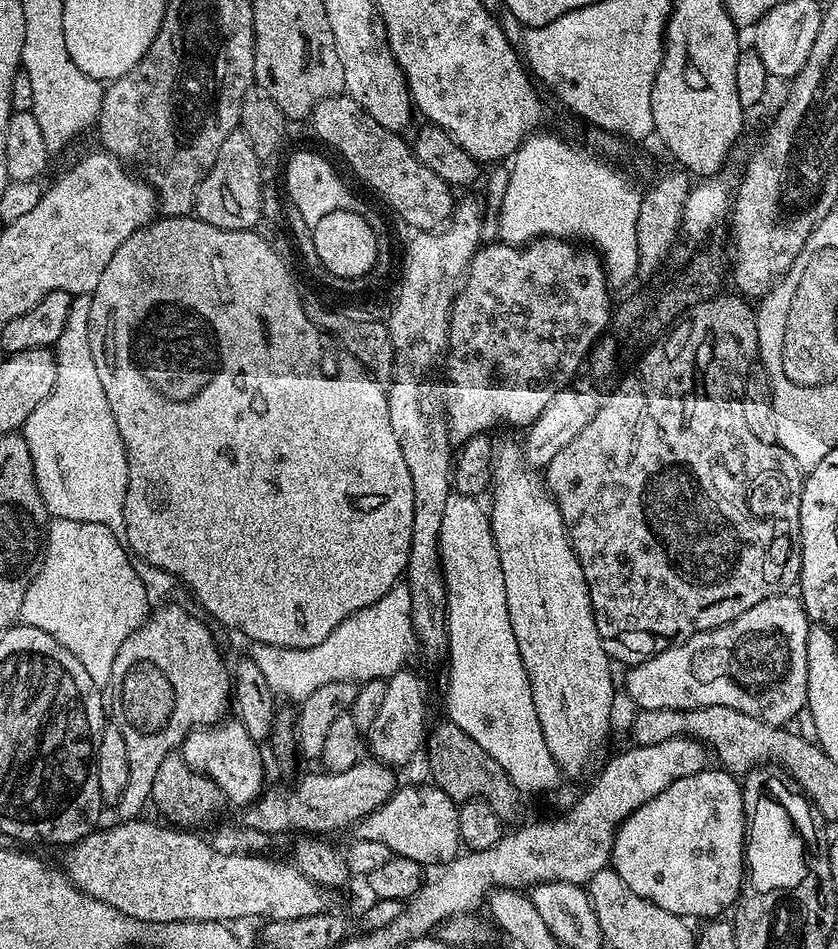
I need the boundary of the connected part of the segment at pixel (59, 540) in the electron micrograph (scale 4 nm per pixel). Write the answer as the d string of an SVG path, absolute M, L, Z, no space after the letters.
M53 519L48 526L44 564L30 582L26 598L22 598L20 620L66 646L97 686L111 685L118 646L150 615L146 586L142 586L136 570L121 537L106 530L106 526Z

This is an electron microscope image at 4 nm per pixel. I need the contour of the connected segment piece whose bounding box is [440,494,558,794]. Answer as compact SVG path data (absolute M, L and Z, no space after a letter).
M449 494L442 513L440 566L448 592L447 719L457 724L514 782L521 793L540 792L556 784L558 769L534 714L532 691L506 610L500 559L492 541L489 513L474 496Z

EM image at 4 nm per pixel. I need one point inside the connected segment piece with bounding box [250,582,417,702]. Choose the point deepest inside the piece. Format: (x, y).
(375, 642)

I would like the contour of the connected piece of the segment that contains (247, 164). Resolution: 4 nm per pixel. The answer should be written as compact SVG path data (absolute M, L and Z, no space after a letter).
M235 131L218 146L218 154L214 158L214 166L202 178L202 182L196 191L196 206L194 215L196 219L206 222L210 226L218 226L222 230L242 230L243 232L255 229L261 223L260 207L264 204L264 188L260 185L262 181L262 157L254 154L254 146L246 138L242 131Z

